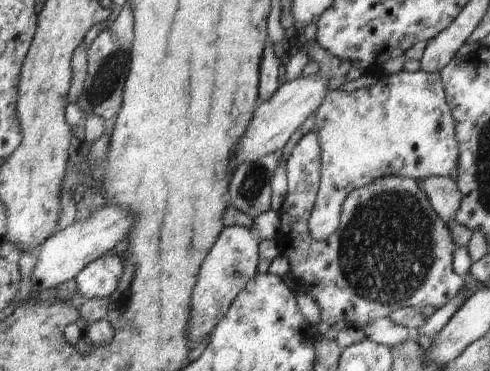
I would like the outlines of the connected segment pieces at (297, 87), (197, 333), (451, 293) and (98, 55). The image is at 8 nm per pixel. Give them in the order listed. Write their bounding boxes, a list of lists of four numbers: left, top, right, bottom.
[[234,72,328,166],[190,226,258,344],[273,130,464,330],[77,2,135,120]]

